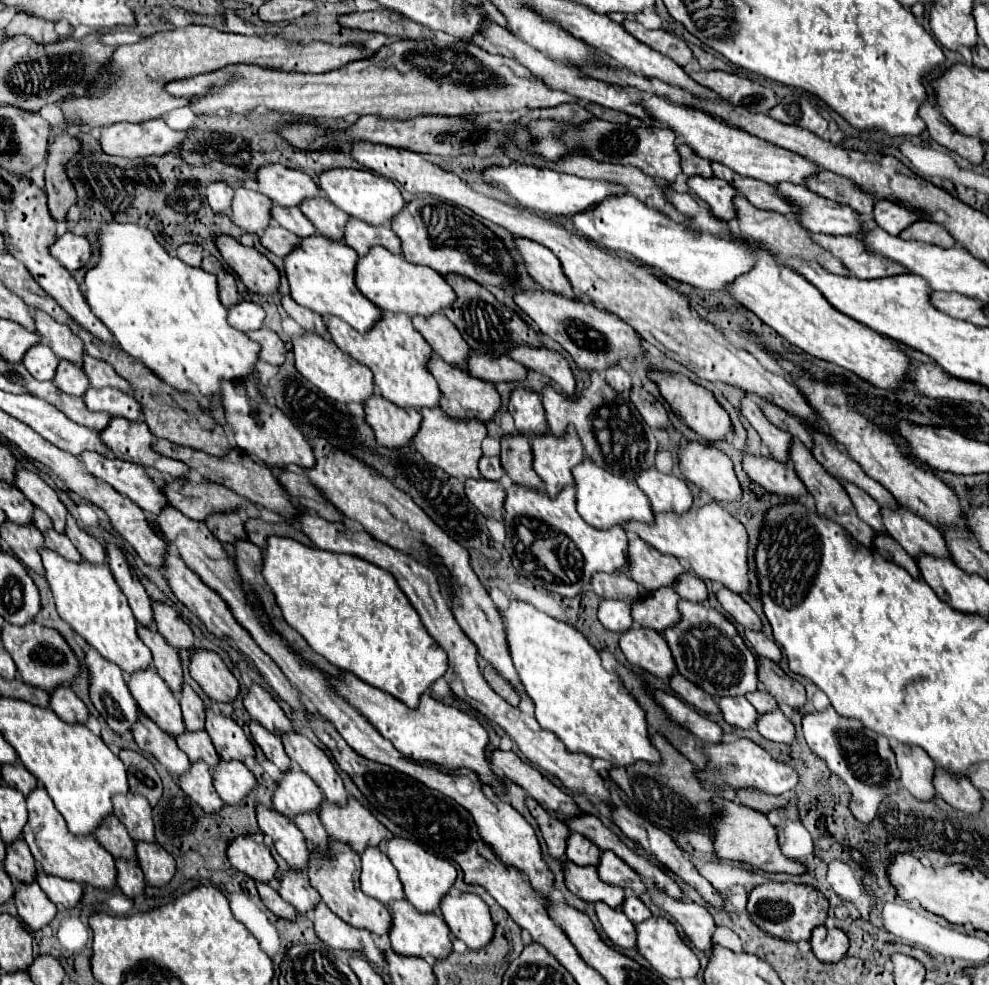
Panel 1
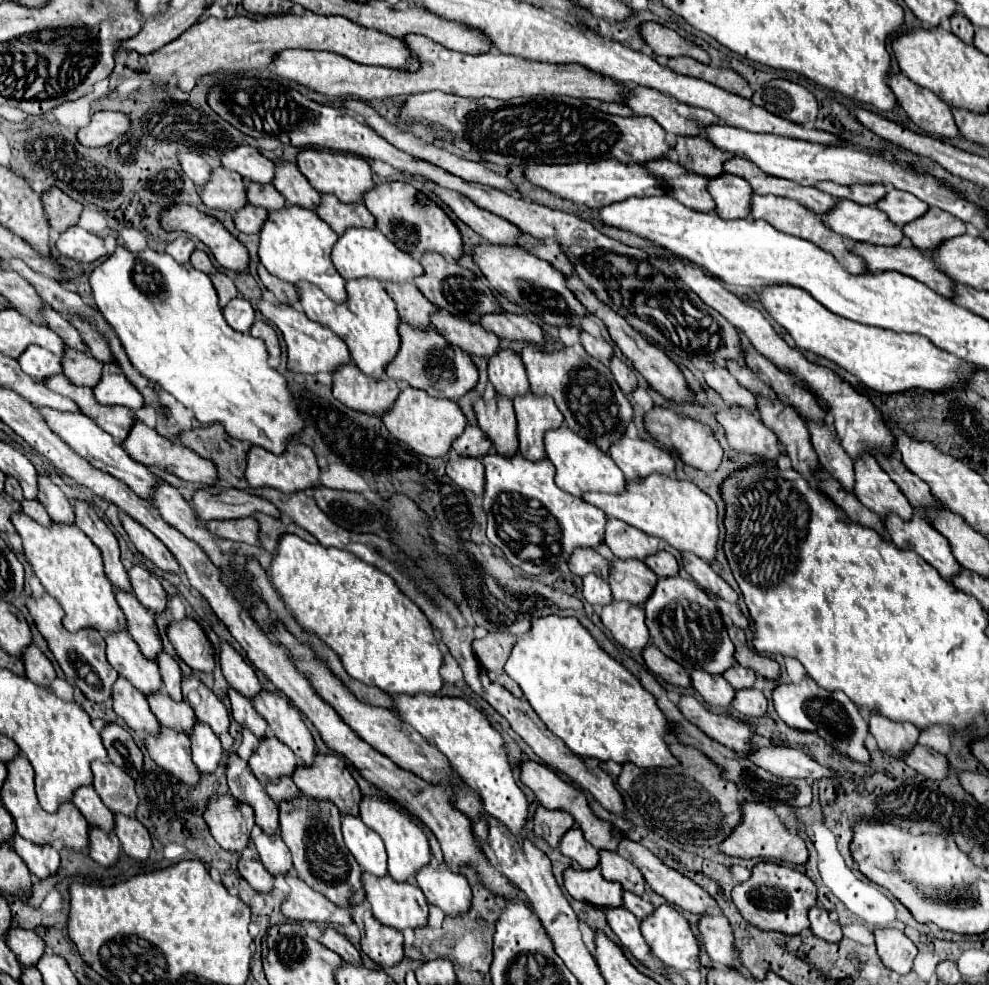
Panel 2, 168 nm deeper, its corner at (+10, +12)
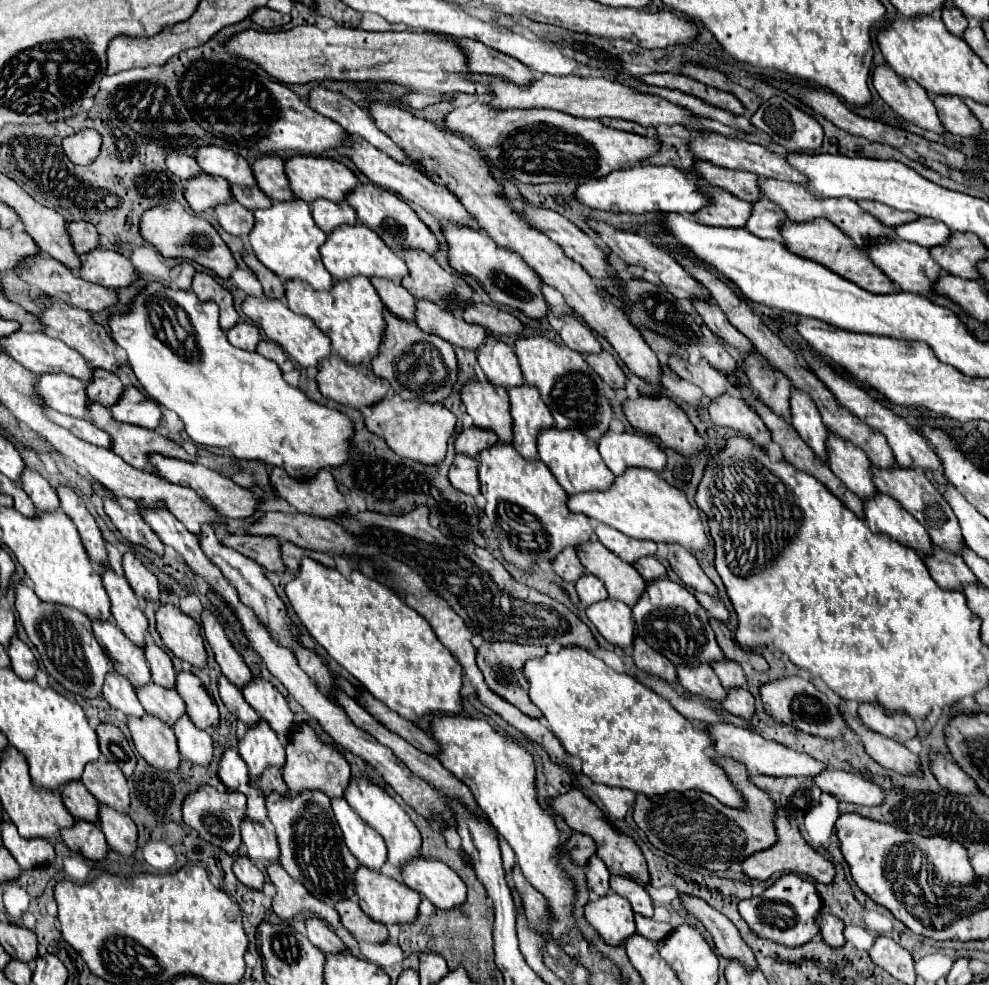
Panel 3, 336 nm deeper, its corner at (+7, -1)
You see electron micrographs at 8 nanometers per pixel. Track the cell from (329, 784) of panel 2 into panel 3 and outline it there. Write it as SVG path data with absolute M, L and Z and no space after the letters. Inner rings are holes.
M298 720L292 730L294 732L290 732L286 744L286 764L282 768L286 786L290 790L302 790L302 788L322 790L330 798L342 798L350 782L350 766L344 760L344 756L334 746L322 742L306 720Z

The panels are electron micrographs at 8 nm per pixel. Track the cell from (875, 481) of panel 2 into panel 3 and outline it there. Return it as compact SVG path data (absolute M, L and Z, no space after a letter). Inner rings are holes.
M830 432L830 440L826 440L826 450L830 452L828 466L830 470L862 500L872 498L878 490L872 484L870 460L862 452L862 448L854 448L854 444L846 444L846 440L838 440Z

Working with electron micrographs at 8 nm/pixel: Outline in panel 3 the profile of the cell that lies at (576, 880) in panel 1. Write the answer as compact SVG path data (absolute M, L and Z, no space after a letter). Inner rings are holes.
M614 892L592 900L586 906L586 920L598 930L608 946L620 946L636 934L630 902Z

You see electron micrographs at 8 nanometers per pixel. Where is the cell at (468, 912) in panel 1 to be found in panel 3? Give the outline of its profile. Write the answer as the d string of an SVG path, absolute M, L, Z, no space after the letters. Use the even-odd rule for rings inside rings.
M422 856L412 858L406 866L402 866L402 882L442 910L460 906L466 900L464 882L440 860Z

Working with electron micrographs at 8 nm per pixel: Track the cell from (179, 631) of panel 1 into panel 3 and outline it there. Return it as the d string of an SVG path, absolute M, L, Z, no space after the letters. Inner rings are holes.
M126 552L126 554L124 554L122 568L124 568L124 574L126 574L130 586L134 588L134 592L136 592L140 598L158 600L160 590L158 590L158 580L156 580L156 576L154 576L132 552Z

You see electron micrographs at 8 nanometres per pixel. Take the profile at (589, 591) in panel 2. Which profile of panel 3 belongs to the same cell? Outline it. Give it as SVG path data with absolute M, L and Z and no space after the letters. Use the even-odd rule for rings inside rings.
M584 572L584 576L580 576L576 580L576 592L578 592L584 606L590 606L594 602L600 602L600 600L608 598L608 592L606 592L602 580L598 580L590 572Z

